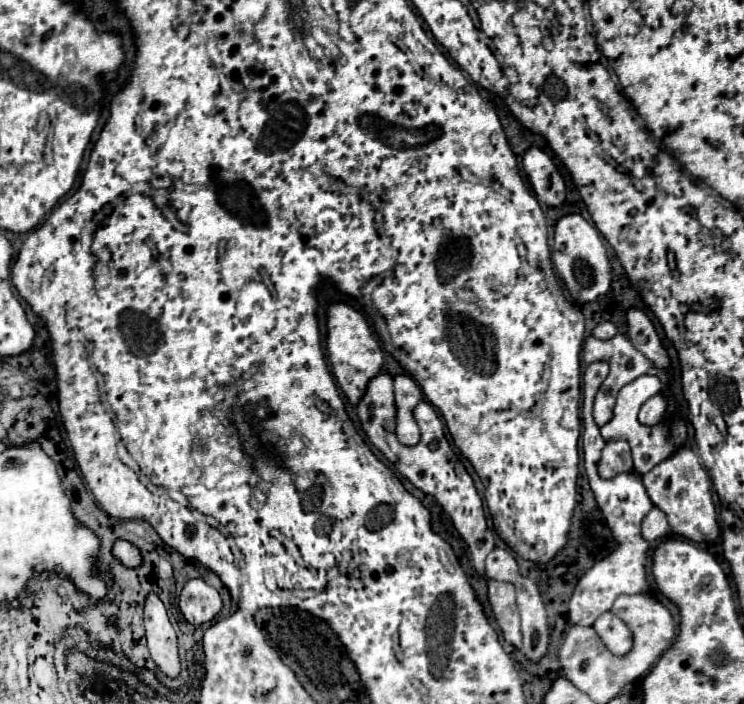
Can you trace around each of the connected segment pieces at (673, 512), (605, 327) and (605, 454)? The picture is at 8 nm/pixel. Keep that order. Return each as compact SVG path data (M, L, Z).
M682 446L670 458L654 466L652 472L642 476L642 484L656 508L660 508L674 534L680 534L692 542L712 542L718 538L717 511L712 502L712 482L708 472L700 464L697 453L690 446Z
M600 324L600 326L596 326L596 328L592 330L592 334L594 334L596 338L608 340L608 338L616 336L616 334L618 334L618 330L616 330L616 326L614 326L614 324Z
M616 440L608 442L602 450L602 458L598 462L598 474L600 478L614 478L620 472L630 472L634 470L632 458L630 458L630 446L628 442Z

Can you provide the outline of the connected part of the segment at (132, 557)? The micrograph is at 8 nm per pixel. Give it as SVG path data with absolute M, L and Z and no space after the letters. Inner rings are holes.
M116 540L114 546L112 546L112 554L114 554L114 558L120 560L126 568L138 568L138 566L142 566L140 550L138 550L132 542Z

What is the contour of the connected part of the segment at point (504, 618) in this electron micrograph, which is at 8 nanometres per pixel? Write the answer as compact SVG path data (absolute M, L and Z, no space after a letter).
M488 580L488 600L492 604L494 616L498 620L498 626L502 628L506 642L510 642L514 648L520 648L522 634L520 634L520 614L516 606L514 586Z

